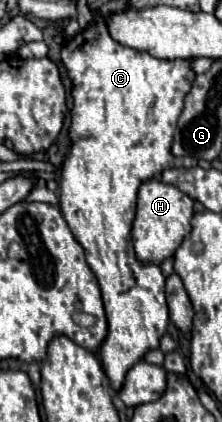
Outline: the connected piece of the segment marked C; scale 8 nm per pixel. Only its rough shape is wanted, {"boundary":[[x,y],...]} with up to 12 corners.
{"boundary":[[62,47],[60,209],[102,289],[118,393],[170,315],[136,257],[138,187],[168,167],[190,61]]}

